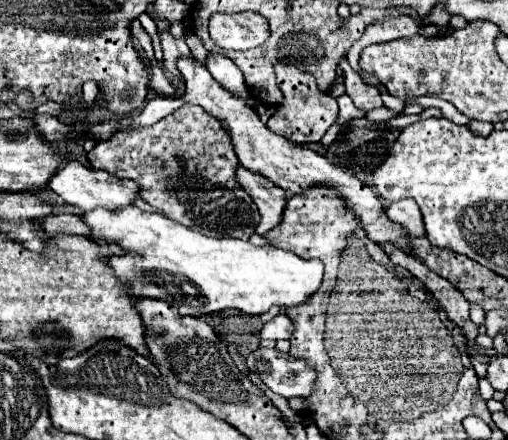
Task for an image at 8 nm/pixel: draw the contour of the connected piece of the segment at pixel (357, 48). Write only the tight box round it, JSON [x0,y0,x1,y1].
[346,16,424,74]

